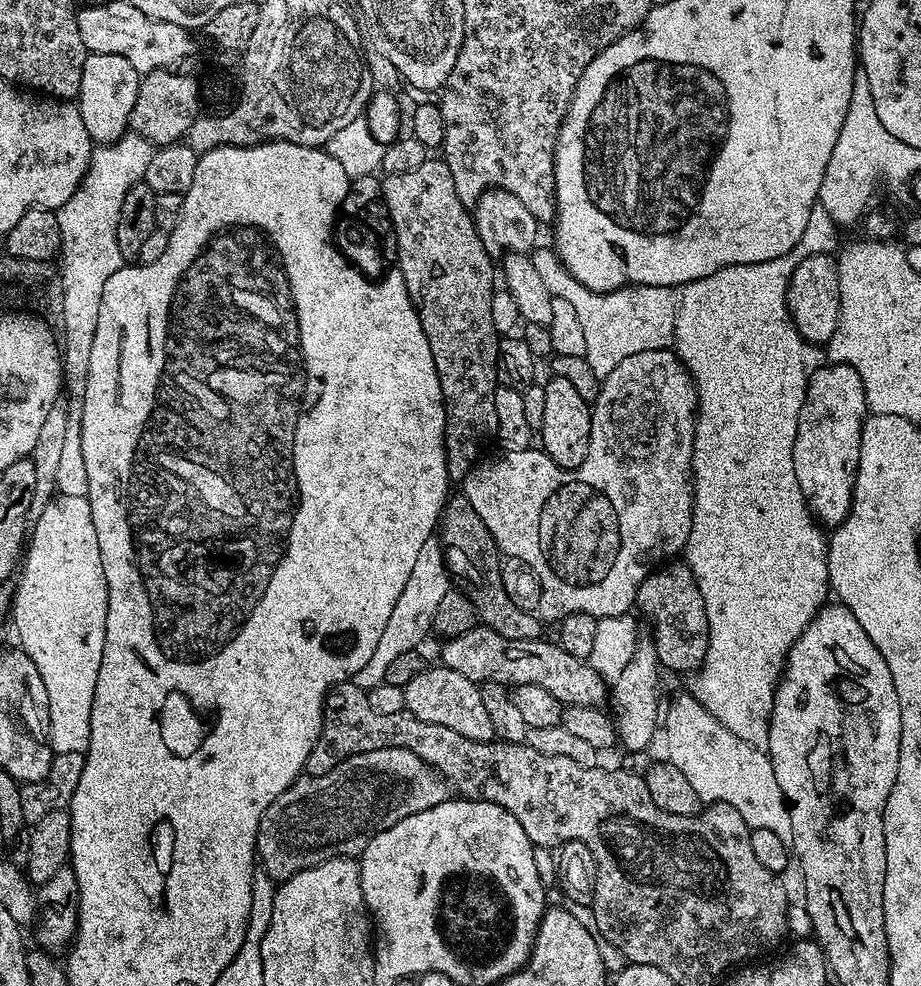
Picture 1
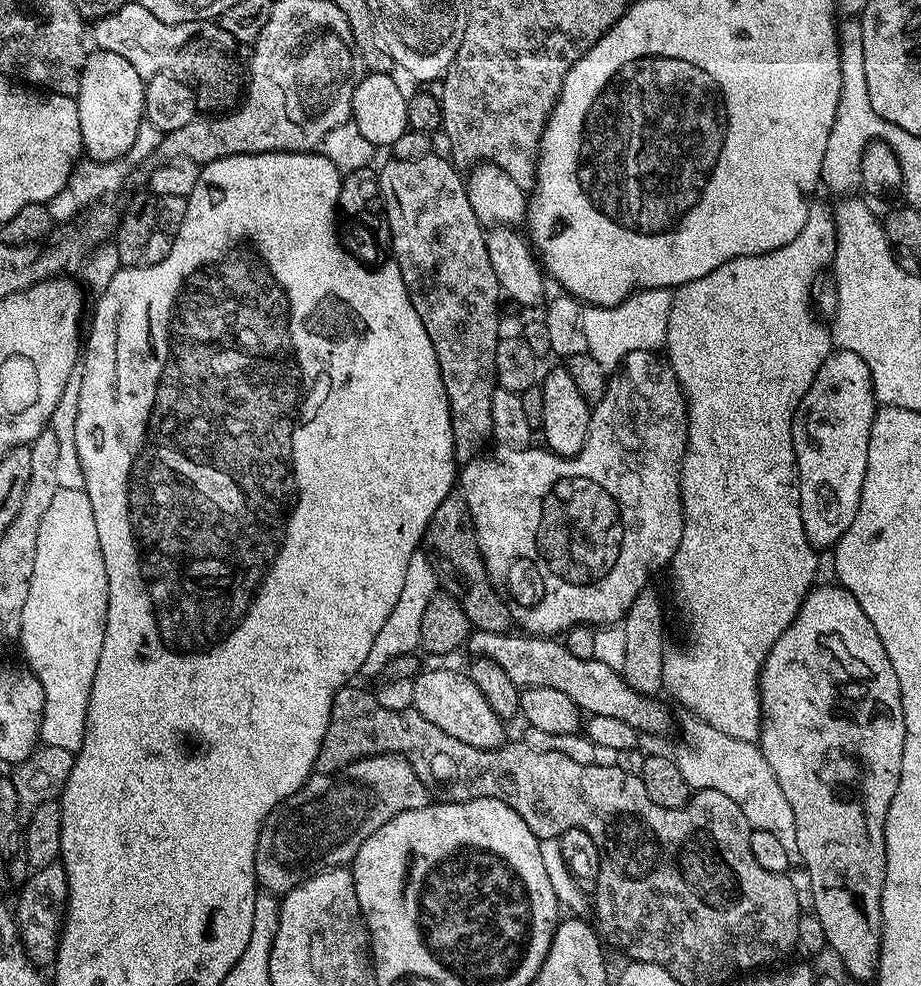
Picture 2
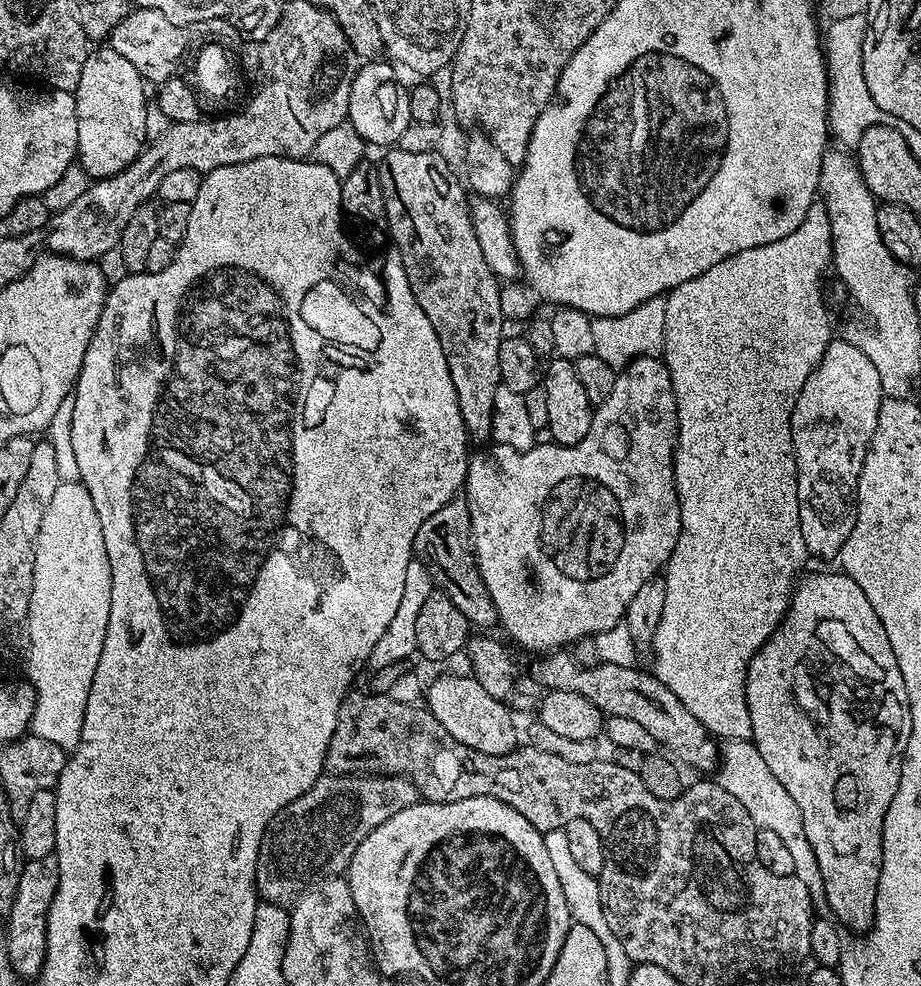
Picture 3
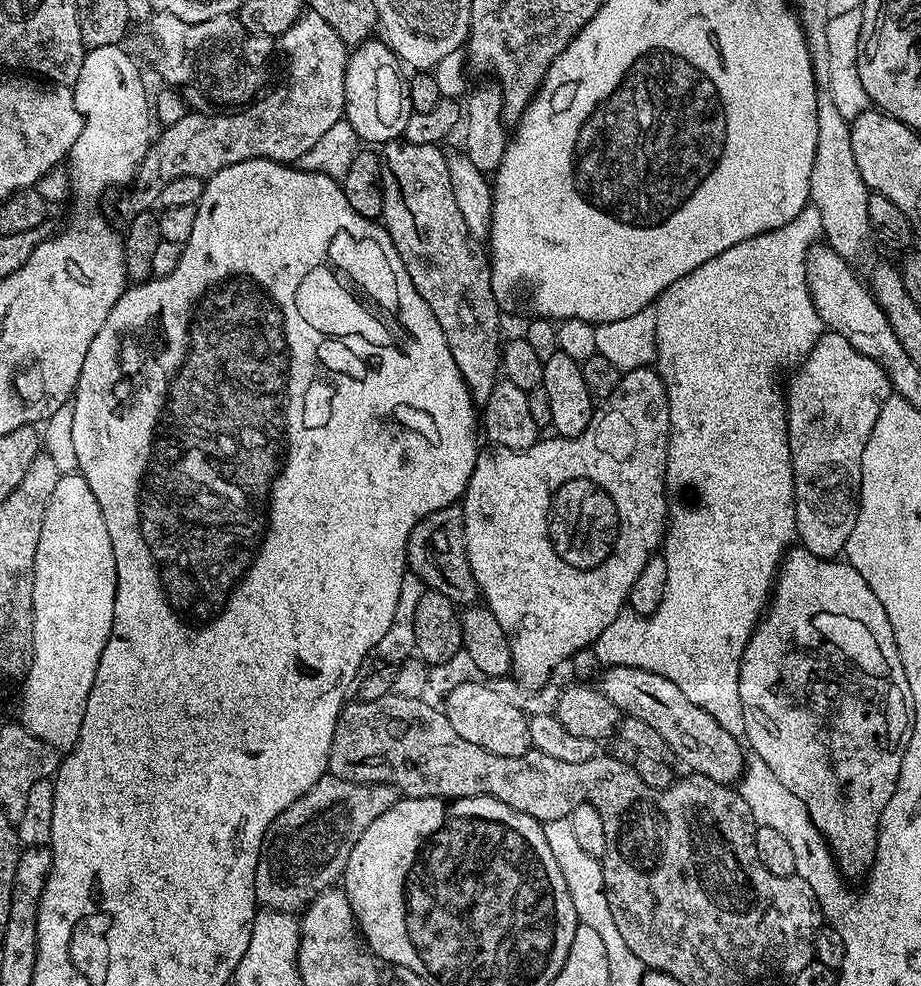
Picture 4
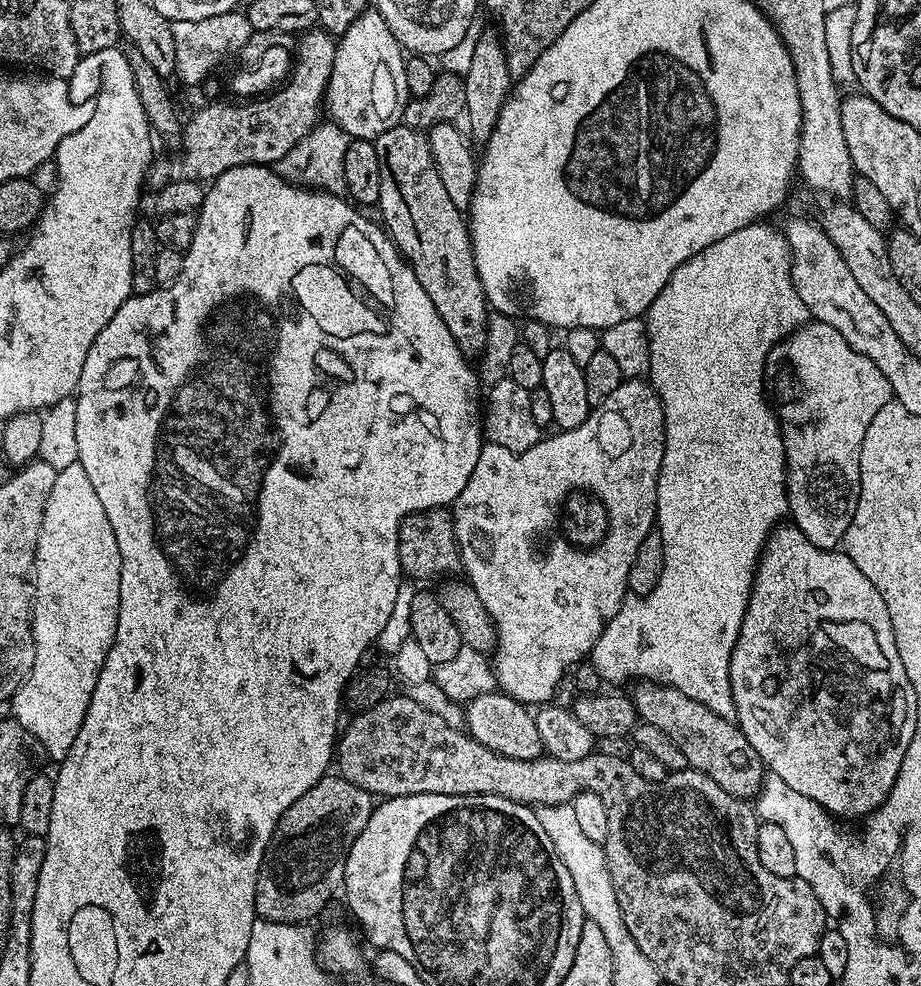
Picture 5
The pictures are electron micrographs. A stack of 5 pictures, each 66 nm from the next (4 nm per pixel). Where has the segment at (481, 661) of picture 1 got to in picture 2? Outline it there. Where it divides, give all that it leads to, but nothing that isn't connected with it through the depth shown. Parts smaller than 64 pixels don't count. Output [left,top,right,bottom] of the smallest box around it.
[466,630,668,734]

